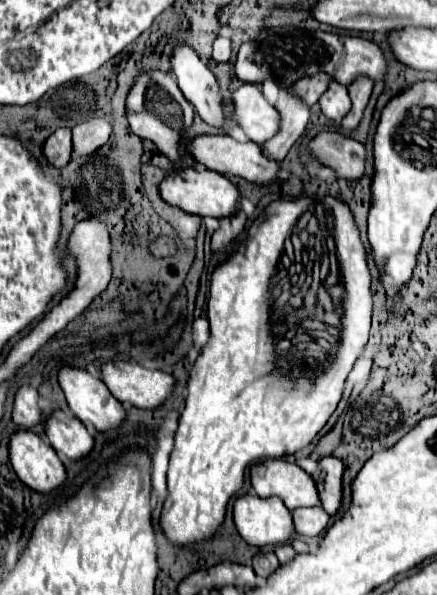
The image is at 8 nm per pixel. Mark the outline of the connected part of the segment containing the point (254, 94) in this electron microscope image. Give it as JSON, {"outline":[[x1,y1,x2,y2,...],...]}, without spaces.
{"outline":[[244,83,232,93,234,117,244,129,246,137,254,143,264,143,274,137,280,127,280,117,276,109,262,97,258,85]]}

